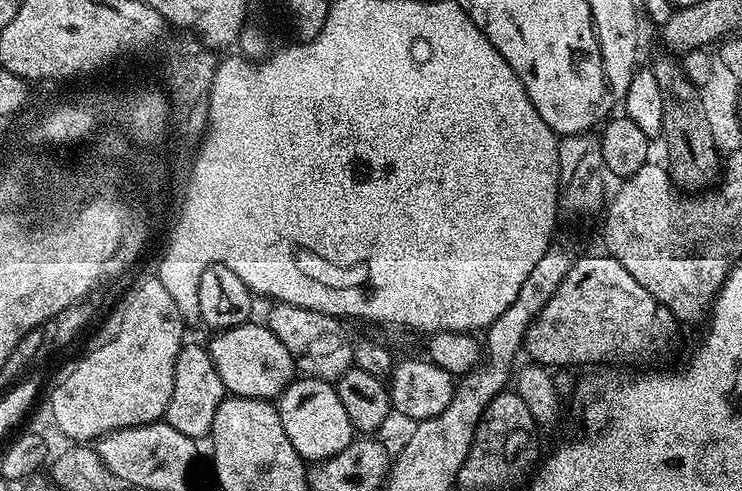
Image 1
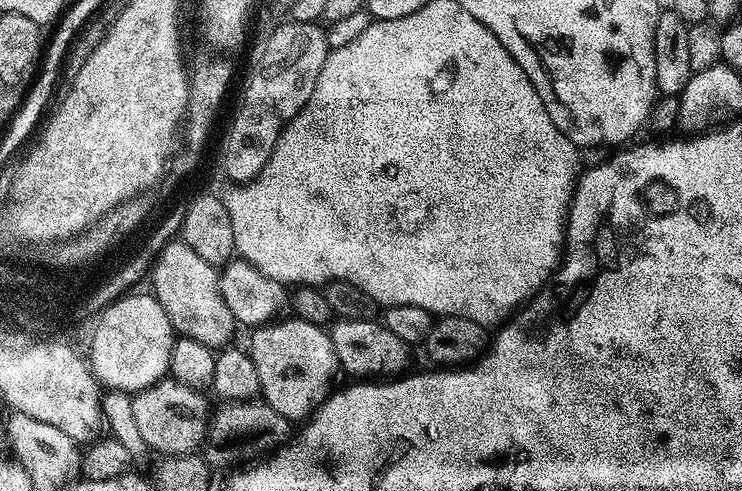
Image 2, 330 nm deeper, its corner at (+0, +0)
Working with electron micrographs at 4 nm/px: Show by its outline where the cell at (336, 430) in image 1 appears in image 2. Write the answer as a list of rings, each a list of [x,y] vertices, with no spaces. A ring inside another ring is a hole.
[[[297,318],[283,320],[271,324],[261,324],[251,333],[250,355],[254,362],[254,370],[258,370],[260,396],[263,403],[278,410],[278,414],[282,414],[289,422],[297,422],[296,420],[300,419],[303,421],[305,418],[311,417],[316,409],[328,399],[334,388],[332,379],[335,378],[336,372],[338,373],[338,365],[332,337],[323,327]]]

